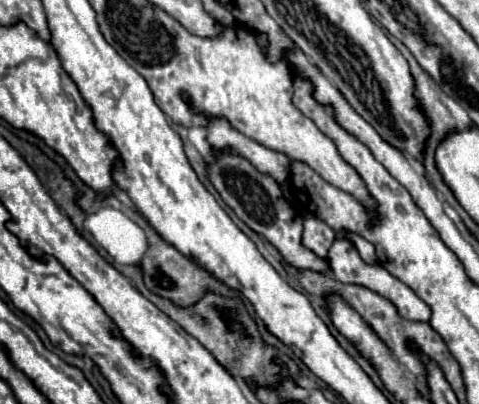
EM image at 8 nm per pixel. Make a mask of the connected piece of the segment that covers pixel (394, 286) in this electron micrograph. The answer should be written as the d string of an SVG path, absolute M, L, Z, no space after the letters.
M337 239L337 241L331 245L327 259L329 259L329 265L331 265L333 277L335 277L337 281L341 281L341 283L355 283L355 285L363 285L363 287L367 287L367 289L373 289L373 291L379 293L381 297L389 299L389 301L399 309L399 313L401 313L405 319L411 319L411 321L429 321L431 309L429 309L405 283L401 283L397 277L393 277L387 269L383 269L381 265L367 265L367 263L359 257L357 249L355 249L347 239Z

